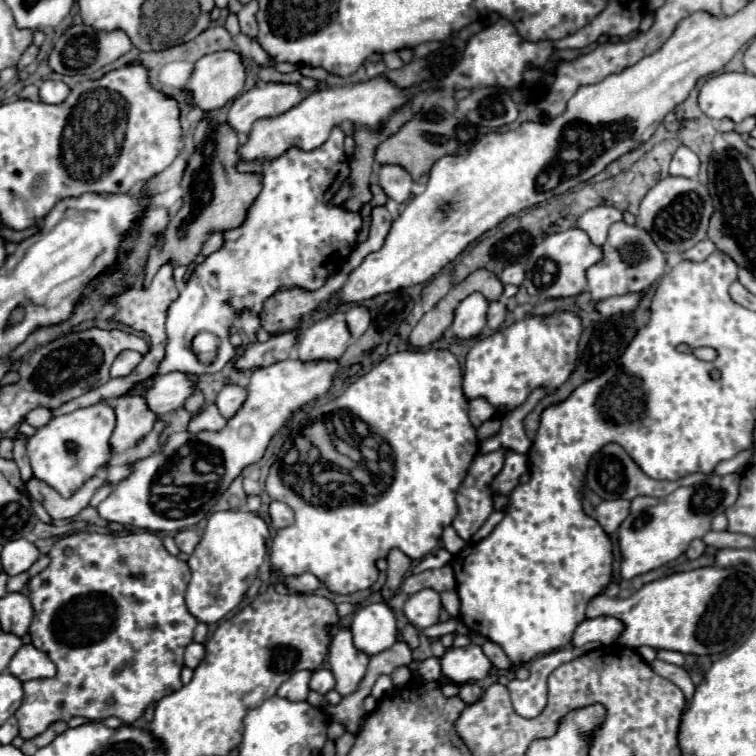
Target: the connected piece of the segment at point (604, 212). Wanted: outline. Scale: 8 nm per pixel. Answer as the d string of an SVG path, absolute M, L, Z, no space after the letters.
M596 206L592 210L588 210L584 216L578 218L576 226L586 230L590 240L596 244L596 246L602 246L606 242L606 236L608 236L608 228L614 224L614 222L620 222L622 220L622 212L618 208L612 208L612 206Z

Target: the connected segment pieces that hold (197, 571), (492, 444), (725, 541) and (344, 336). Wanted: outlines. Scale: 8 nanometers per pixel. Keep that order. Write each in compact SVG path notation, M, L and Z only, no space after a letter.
M226 510L208 518L204 536L188 558L192 578L186 590L186 604L200 622L220 622L242 602L248 586L258 576L260 564L266 560L268 536L268 524L252 512Z
M540 386L536 390L530 392L528 400L524 404L520 404L516 410L508 412L504 418L502 418L502 428L496 436L480 442L480 454L488 454L488 452L494 452L494 450L500 450L500 448L512 448L520 454L528 454L530 450L530 440L526 438L524 434L524 426L522 426L522 420L524 416L546 396L546 388Z
M710 530L702 540L712 548L754 548L754 538L752 536L732 534L728 530L724 530L724 532Z
M328 316L306 328L298 340L298 360L338 360L346 352L348 344L350 332L346 322L336 316Z

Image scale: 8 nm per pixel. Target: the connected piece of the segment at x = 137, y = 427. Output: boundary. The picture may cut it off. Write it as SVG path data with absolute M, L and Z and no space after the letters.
M150 378L136 384L126 398L116 400L114 412L118 416L118 422L110 438L112 454L126 452L130 446L136 446L138 442L142 442L142 438L152 430L156 416L152 416L144 400L144 390L148 388L148 384L150 384Z

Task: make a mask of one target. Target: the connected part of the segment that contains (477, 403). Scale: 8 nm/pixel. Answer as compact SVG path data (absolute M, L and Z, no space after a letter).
M472 398L468 400L468 414L470 414L470 422L478 428L482 422L494 418L500 414L500 410L496 410L486 398Z

